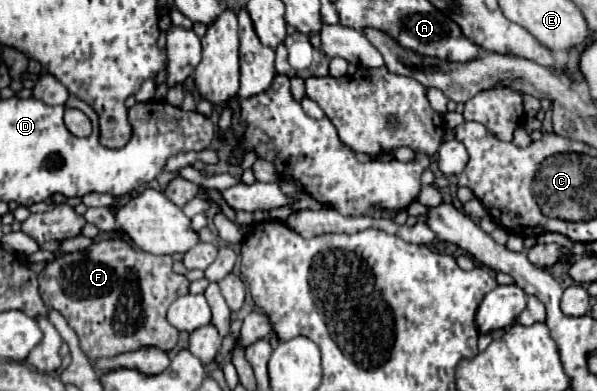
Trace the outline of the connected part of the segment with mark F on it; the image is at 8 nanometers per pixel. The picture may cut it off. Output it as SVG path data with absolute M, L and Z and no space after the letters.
M124 238L94 242L86 252L62 254L40 272L44 304L68 320L80 338L80 348L92 360L112 358L142 346L174 348L178 330L166 320L166 310L172 298L186 292L188 280L172 270L172 256L142 252Z

